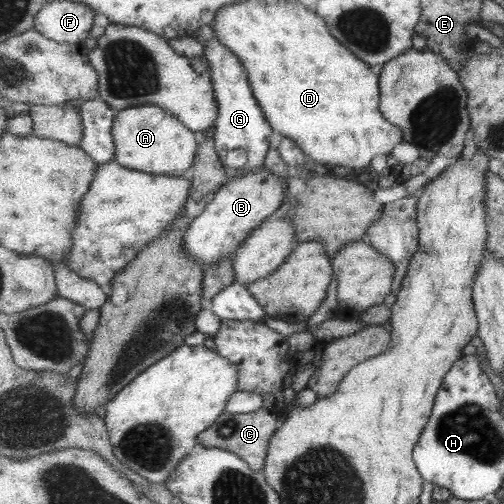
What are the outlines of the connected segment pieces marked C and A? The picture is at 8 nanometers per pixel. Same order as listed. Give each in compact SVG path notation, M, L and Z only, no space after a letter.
M265 408L249 414L225 412L219 416L217 422L209 430L200 434L199 444L209 448L229 449L229 451L237 453L246 463L249 463L252 469L257 472L263 471L271 439L281 427L278 417L278 415Z
M157 105L127 108L118 112L113 136L116 144L115 160L125 168L147 174L185 176L185 172L195 164L199 148L193 130Z

